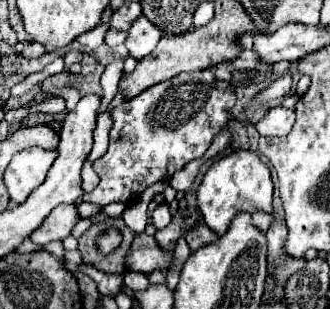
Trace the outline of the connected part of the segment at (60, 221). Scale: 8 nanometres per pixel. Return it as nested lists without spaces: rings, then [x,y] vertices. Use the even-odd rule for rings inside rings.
[[[59,205],[43,221],[43,225],[29,235],[29,239],[39,247],[43,247],[51,241],[61,241],[67,235],[71,235],[71,229],[75,223],[77,223],[77,207],[75,205]]]

